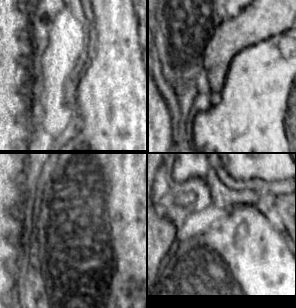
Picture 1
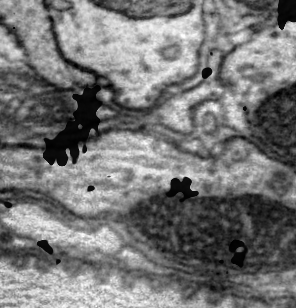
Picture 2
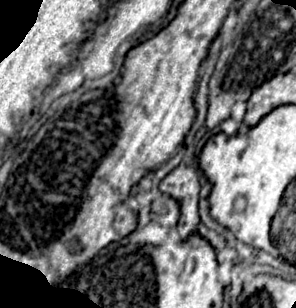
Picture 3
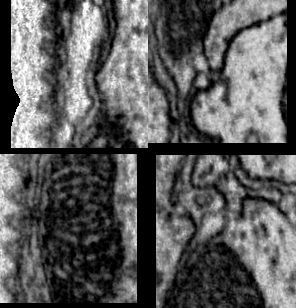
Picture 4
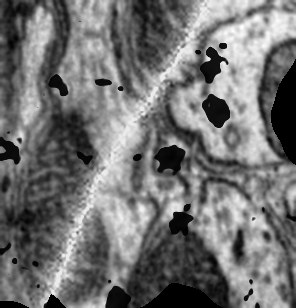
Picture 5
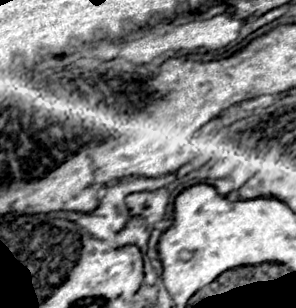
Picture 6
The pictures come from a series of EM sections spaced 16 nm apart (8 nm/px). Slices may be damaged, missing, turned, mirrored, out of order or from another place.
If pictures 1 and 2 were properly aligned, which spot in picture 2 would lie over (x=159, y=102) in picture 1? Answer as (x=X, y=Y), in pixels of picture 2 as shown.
(x=101, y=138)

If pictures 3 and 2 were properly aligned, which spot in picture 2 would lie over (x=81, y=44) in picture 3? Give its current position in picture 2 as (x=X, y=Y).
(x=93, y=264)

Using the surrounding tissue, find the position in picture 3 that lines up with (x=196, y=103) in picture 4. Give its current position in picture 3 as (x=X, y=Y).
(x=213, y=140)

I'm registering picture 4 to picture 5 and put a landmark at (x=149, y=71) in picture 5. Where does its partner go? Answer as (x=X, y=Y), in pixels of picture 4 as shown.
(x=172, y=62)

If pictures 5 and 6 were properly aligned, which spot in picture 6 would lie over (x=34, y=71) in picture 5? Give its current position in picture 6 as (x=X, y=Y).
(x=175, y=43)

